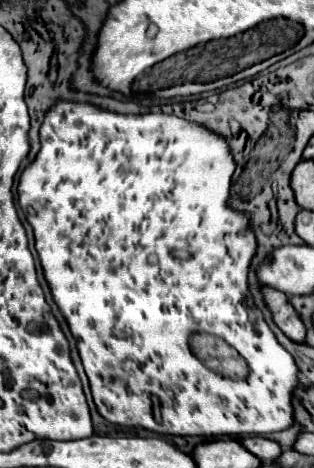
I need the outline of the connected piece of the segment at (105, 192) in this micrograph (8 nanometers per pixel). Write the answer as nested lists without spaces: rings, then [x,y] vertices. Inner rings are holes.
[[[56,101],[52,105],[52,111],[44,117],[40,125],[40,151],[36,159],[24,167],[20,175],[18,185],[18,203],[22,211],[26,213],[28,223],[34,229],[36,237],[36,251],[44,269],[44,277],[48,281],[50,293],[54,303],[58,305],[60,313],[64,315],[72,335],[78,341],[78,353],[82,359],[82,365],[86,369],[92,399],[96,403],[98,413],[122,427],[142,427],[154,433],[164,435],[182,435],[182,437],[216,437],[216,435],[266,435],[284,431],[294,425],[294,407],[292,397],[298,387],[298,367],[294,357],[278,343],[276,335],[270,331],[270,327],[256,327],[248,321],[248,271],[250,263],[256,255],[256,235],[250,229],[250,213],[236,211],[228,205],[230,197],[230,179],[236,171],[236,161],[232,157],[232,149],[224,135],[214,133],[212,129],[176,117],[168,113],[114,113],[108,109],[102,109],[92,103],[78,103],[78,101]],[[196,333],[210,333],[210,335],[222,335],[226,343],[230,343],[250,365],[248,379],[226,379],[212,369],[204,367],[204,363],[192,353],[190,339]],[[154,399],[158,399],[160,409],[160,421],[156,419]]]

